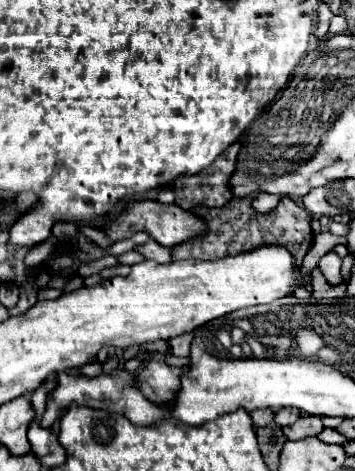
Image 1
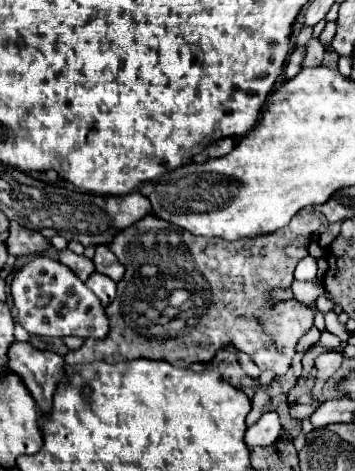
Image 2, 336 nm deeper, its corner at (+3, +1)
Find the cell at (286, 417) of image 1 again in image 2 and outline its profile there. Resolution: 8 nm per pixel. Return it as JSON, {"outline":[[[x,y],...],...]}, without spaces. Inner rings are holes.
{"outline":[[[268,411],[264,413],[252,427],[248,427],[246,431],[246,445],[250,449],[254,447],[266,447],[270,443],[274,443],[282,433],[282,423],[280,423],[280,417],[276,411]]]}

